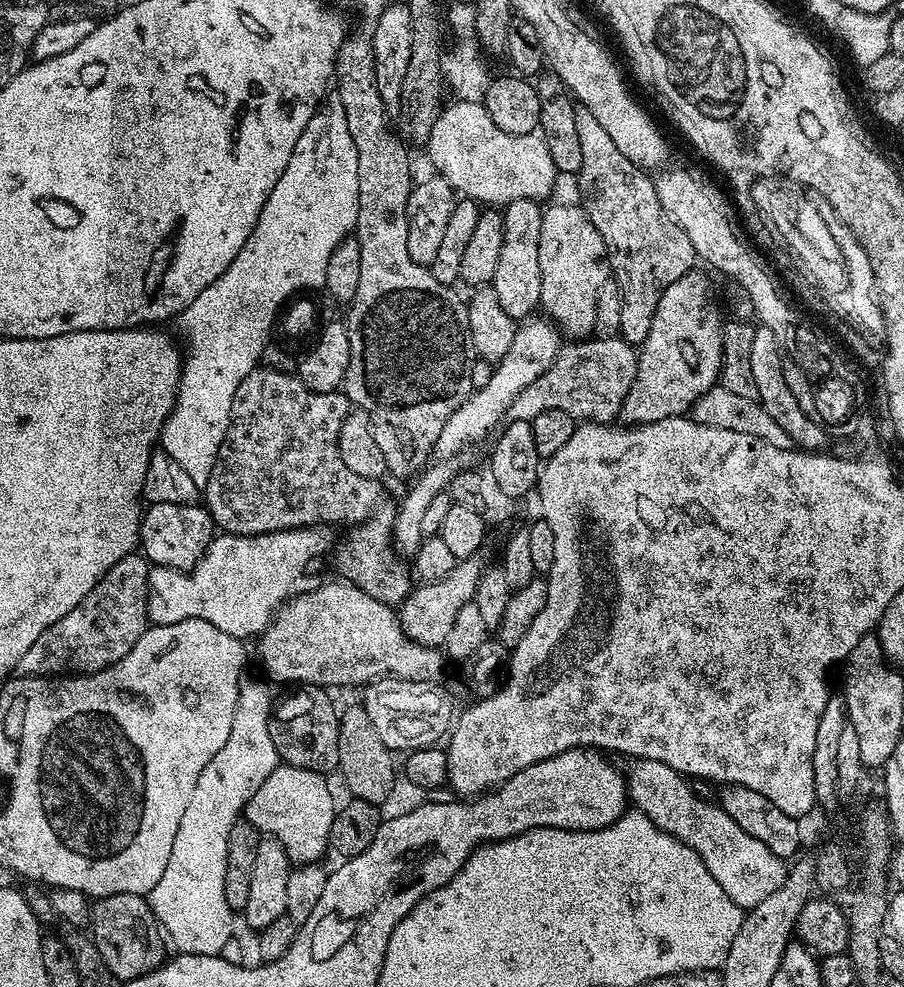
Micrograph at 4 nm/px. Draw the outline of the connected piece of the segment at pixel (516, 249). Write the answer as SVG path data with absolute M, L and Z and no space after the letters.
M515 200L503 209L504 237L502 255L498 257L498 270L490 285L498 294L502 310L517 322L533 315L540 308L542 294L542 266L538 266L538 238L542 238L544 208L535 200Z

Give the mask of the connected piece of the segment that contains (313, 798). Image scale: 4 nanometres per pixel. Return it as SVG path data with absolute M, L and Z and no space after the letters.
M293 764L277 766L270 778L258 786L246 805L251 824L261 833L280 840L286 849L300 848L299 859L305 864L317 863L321 859L319 856L330 848L328 835L338 811L338 803L324 780L327 779L321 773L295 768Z

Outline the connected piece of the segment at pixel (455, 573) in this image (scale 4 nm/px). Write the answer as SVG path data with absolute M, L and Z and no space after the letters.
M479 555L468 556L465 560L459 561L456 568L450 570L450 574L446 574L446 578L424 582L413 587L410 595L398 608L400 624L410 639L425 644L428 648L440 648L448 644L450 626L454 626L454 618L458 618L458 610L462 610L462 606L474 601L479 578L486 569L485 562L480 559Z

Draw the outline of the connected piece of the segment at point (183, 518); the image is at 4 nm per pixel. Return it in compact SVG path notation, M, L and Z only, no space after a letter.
M199 503L148 504L140 517L139 551L149 565L157 568L193 568L204 557L204 551L212 547L213 539L212 516Z

